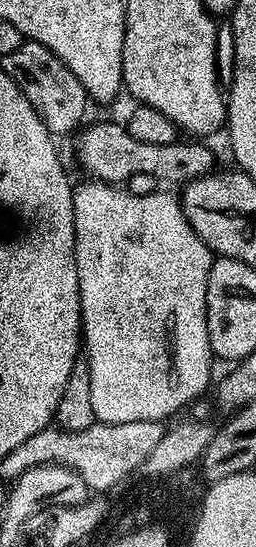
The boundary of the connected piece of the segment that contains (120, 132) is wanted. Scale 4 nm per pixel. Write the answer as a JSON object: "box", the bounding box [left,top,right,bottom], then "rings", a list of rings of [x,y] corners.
{"box":[75,121,217,187],"rings":[[[96,121],[85,124],[75,134],[76,157],[89,178],[119,186],[130,179],[130,175],[154,175],[157,183],[169,181],[183,187],[189,181],[204,177],[217,168],[212,149],[200,139],[177,139],[170,143],[142,143],[128,133],[123,124],[116,121]]]}

